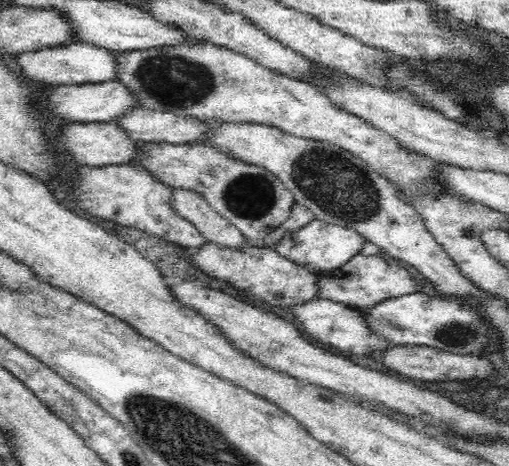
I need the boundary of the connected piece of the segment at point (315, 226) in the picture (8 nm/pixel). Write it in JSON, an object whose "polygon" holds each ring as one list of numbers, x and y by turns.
{"polygon":[[314,219,306,227,294,233,286,234,278,243,271,245,278,254,292,260,292,262,310,266,318,272,330,272,344,267,356,255,365,253,368,241,354,229,348,229,334,223,326,223,321,219]]}

